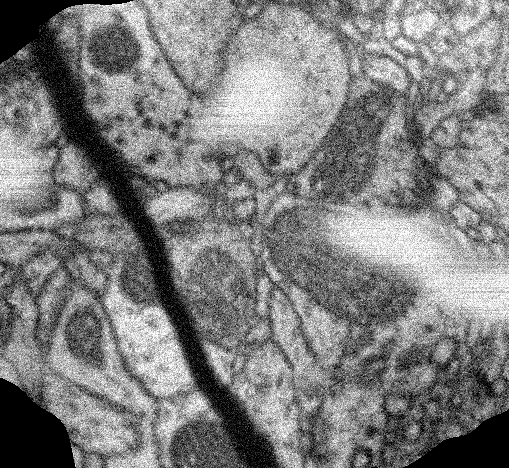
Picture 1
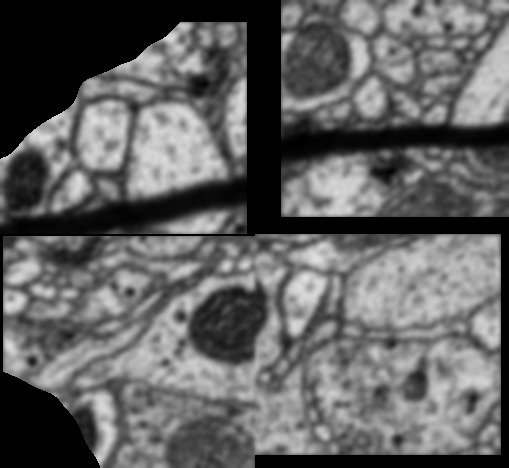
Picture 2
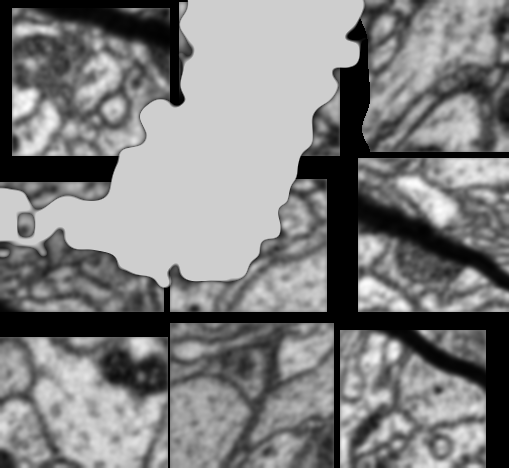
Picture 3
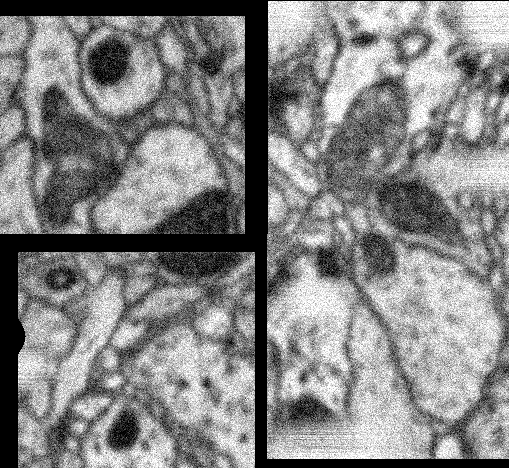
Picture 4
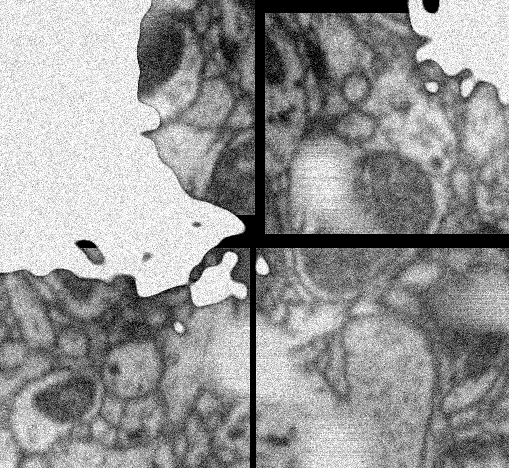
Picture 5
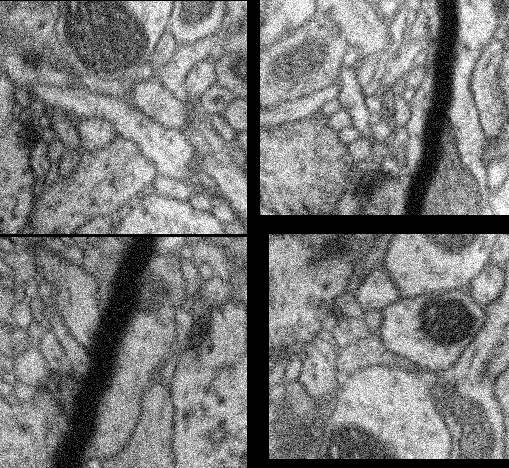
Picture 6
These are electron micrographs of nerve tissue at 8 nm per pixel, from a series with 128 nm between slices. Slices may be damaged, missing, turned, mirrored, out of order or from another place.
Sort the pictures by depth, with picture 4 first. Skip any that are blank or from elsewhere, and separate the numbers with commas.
4, 6, 1, 5, 3, 2

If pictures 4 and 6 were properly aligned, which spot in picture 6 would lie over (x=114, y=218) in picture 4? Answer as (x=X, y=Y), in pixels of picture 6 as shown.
(x=431, y=448)

